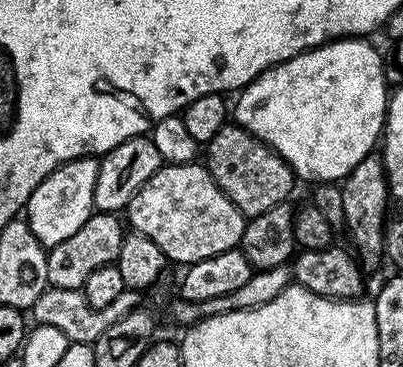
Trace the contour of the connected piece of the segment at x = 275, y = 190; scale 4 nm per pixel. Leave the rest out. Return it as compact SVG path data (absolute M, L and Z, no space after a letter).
M228 123L211 141L204 145L204 164L212 179L232 199L232 203L249 219L263 215L266 211L285 202L293 191L296 178L290 164L272 147L256 139L237 123Z

